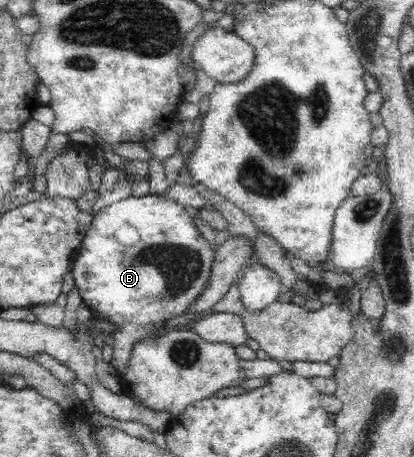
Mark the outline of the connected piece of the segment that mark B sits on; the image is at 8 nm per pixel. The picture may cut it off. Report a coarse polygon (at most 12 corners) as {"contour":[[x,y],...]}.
{"contour":[[165,195],[99,211],[72,276],[119,328],[110,363],[181,316],[214,254]]}

